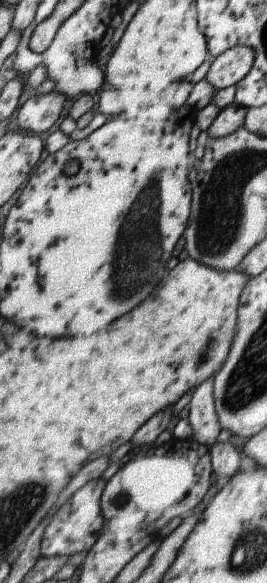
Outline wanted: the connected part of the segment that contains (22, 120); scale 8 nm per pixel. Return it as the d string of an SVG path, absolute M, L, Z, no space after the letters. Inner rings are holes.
M52 90L49 93L33 95L18 110L18 124L35 134L49 132L65 110L68 96Z

